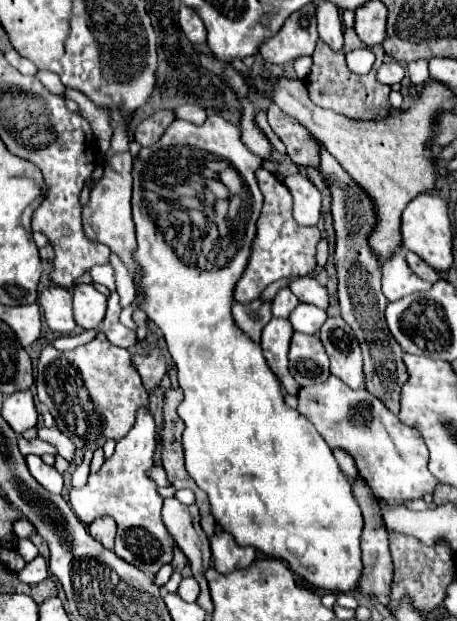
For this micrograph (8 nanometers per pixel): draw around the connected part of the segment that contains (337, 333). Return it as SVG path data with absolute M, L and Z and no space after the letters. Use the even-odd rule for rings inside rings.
M328 318L320 328L320 340L330 358L330 372L350 388L364 388L362 356L352 328L342 318Z

